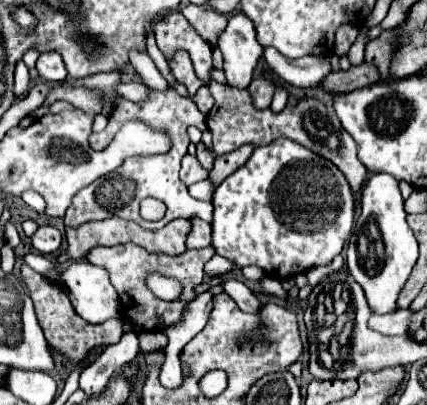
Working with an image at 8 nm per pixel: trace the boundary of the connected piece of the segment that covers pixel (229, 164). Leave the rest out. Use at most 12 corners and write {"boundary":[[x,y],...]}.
{"boundary":[[245,144],[235,152],[217,156],[209,178],[221,182],[247,162],[255,150]]}

